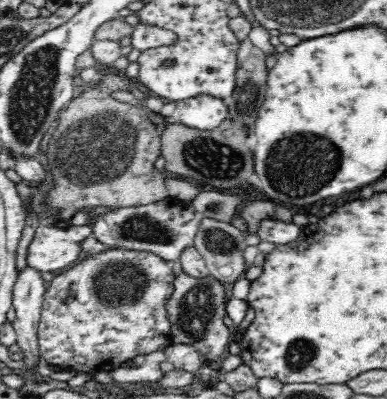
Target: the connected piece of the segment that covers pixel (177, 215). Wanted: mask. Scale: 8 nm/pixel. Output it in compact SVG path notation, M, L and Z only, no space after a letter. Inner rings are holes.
M168 197L148 205L111 208L100 213L91 226L93 236L110 248L152 252L173 263L180 259L186 247L194 246L195 235L204 218L191 202Z

